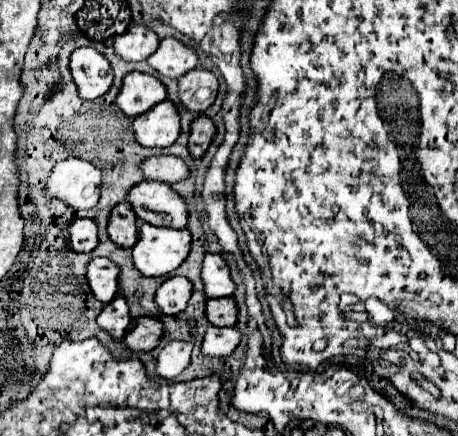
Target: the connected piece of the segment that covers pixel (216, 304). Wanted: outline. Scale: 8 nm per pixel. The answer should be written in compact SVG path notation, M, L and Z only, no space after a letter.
M233 297L207 299L205 315L207 315L207 321L215 327L233 327L237 321L237 307Z

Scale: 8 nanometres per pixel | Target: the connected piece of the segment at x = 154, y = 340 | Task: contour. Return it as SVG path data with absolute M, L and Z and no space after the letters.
M137 317L131 319L127 327L127 335L123 337L123 345L129 351L151 351L157 347L159 337L163 333L163 327L153 317Z

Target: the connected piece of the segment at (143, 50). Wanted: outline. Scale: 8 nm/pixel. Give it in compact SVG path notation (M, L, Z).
M131 25L123 35L117 35L113 39L115 55L123 57L125 61L145 61L159 45L159 37L143 27L143 25Z

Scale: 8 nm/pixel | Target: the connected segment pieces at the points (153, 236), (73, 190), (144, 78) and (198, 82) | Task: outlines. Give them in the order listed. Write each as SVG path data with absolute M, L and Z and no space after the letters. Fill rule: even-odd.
M143 223L139 239L131 247L131 259L141 275L167 275L183 263L189 245L191 233L187 229L159 229Z
M79 157L57 161L47 177L43 193L49 199L63 201L73 211L91 209L99 201L101 171Z
M131 71L123 77L123 85L115 97L115 105L129 117L145 113L151 105L157 105L167 95L165 85L147 73Z
M191 69L189 73L177 79L179 83L179 101L185 109L203 113L217 95L217 77L205 69ZM205 95L205 99L203 99Z

